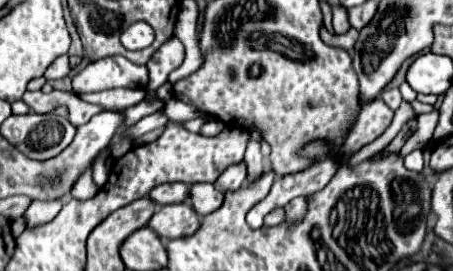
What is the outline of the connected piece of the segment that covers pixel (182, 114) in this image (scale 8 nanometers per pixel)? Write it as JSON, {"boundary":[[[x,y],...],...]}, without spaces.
{"boundary":[[[171,97],[169,101],[165,101],[163,113],[165,113],[169,119],[175,119],[175,121],[189,121],[189,119],[193,119],[193,117],[197,117],[197,115],[207,115],[207,113],[203,113],[203,111],[199,111],[199,109],[195,111],[193,105],[185,105],[183,101],[179,101],[179,99],[175,99],[175,97]]]}

